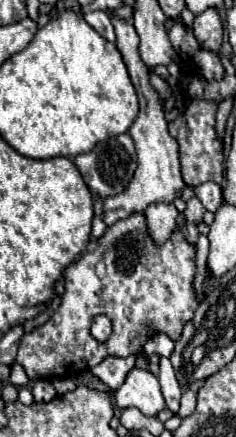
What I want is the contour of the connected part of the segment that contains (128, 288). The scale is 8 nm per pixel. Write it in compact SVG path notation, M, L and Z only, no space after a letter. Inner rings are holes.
M134 213L128 219L122 219L106 229L100 237L96 249L86 251L76 263L72 263L64 277L64 295L58 311L46 321L42 327L24 335L20 341L16 363L24 367L28 379L56 379L56 377L72 377L82 369L92 369L104 357L128 357L132 353L142 351L142 345L154 333L166 333L174 341L180 337L186 321L192 319L194 309L198 307L196 289L194 289L194 273L196 273L196 247L190 245L182 233L174 233L164 245L156 245L150 235L142 213ZM96 315L108 315L112 321L112 335L106 343L96 343L90 335L90 323Z

